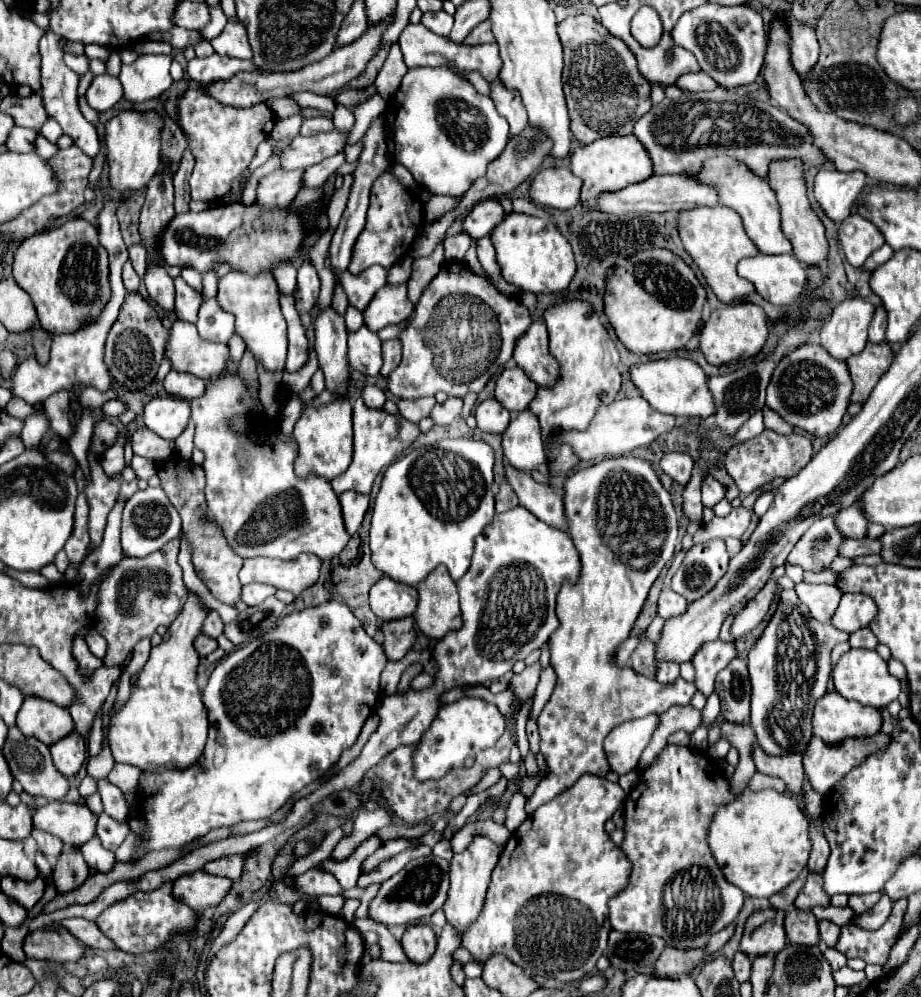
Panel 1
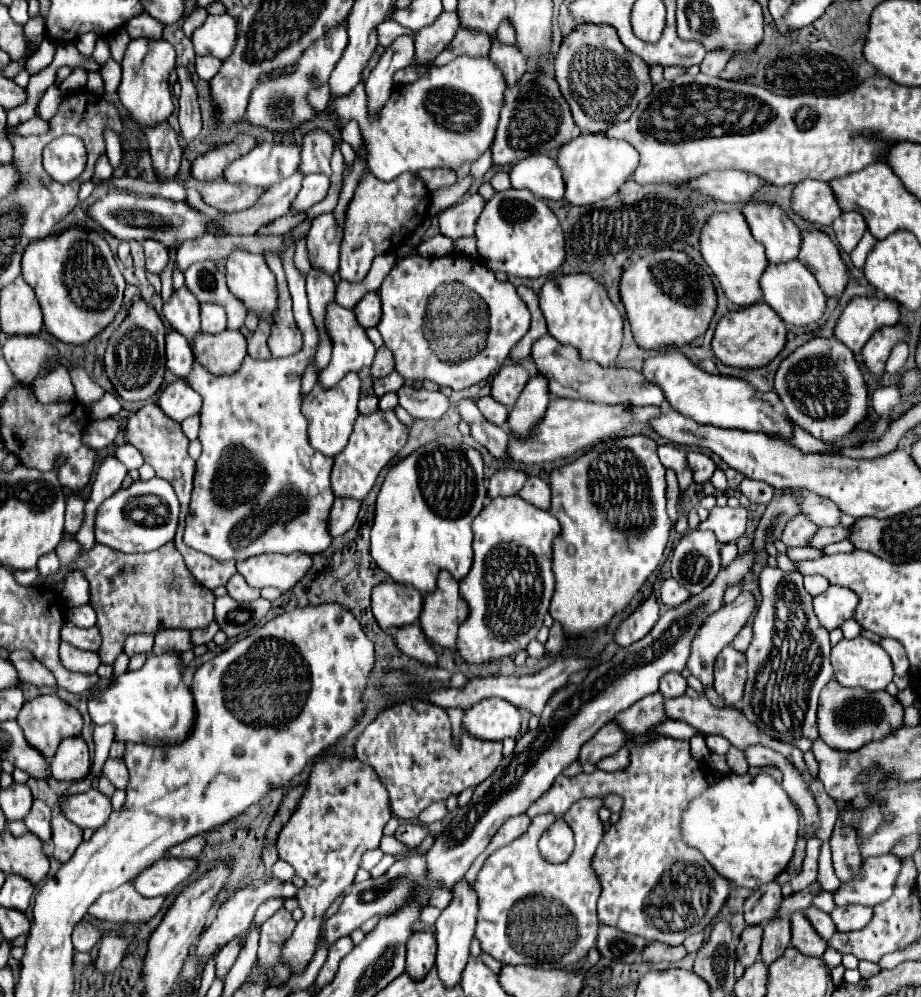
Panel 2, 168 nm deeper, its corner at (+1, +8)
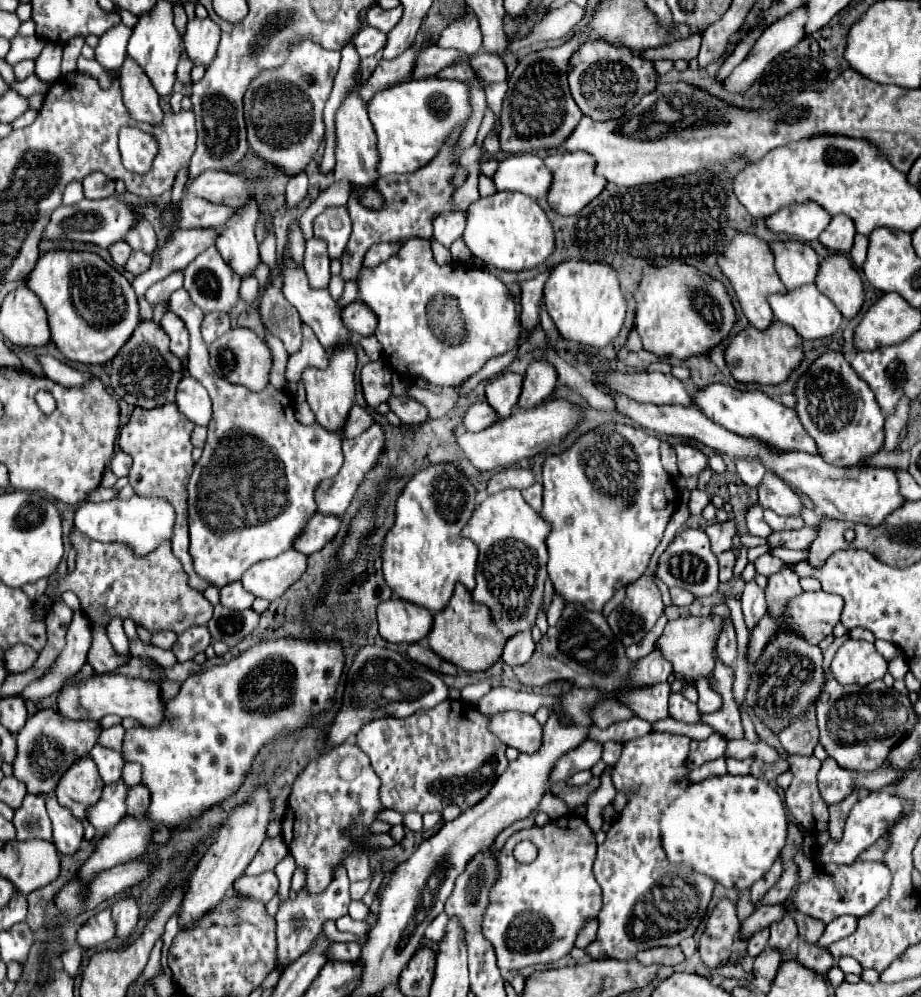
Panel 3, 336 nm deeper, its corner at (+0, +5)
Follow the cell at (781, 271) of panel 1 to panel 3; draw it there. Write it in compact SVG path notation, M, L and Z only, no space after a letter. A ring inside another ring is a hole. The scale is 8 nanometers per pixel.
M816 285L796 287L794 291L786 291L786 293L774 293L774 295L768 297L768 303L772 307L774 319L794 327L796 333L802 339L822 339L822 337L828 337L828 335L836 333L836 329L842 323L840 311L834 307L834 303L826 295L822 295L816 289Z

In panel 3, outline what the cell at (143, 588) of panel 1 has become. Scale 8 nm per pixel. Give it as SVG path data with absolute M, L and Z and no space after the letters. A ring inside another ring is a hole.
M72 529L70 541L76 549L76 567L56 581L56 591L76 593L84 615L92 621L92 647L88 651L88 663L96 673L112 673L124 665L124 659L116 655L106 635L106 627L112 617L132 619L138 627L144 627L150 633L174 631L178 635L188 627L208 623L212 603L188 585L186 571L182 571L182 563L174 559L170 543L162 543L146 557L134 557L128 547L92 541L78 529Z

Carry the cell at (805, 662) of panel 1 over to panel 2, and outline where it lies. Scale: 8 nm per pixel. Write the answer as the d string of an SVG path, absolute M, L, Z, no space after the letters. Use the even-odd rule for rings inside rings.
M763 568L759 576L759 590L761 602L757 616L753 620L753 642L747 656L747 682L745 694L741 700L745 718L749 718L761 732L781 740L797 740L797 738L811 738L817 740L817 702L819 692L823 686L833 678L833 670L829 664L829 632L821 628L817 616L813 616L811 596L803 588L803 576L799 572L783 572L779 568Z

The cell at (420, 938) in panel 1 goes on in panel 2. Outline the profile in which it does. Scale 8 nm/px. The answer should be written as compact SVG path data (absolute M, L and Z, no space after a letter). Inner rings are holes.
M415 932L407 944L407 974L411 980L421 980L435 964L435 936L431 932Z

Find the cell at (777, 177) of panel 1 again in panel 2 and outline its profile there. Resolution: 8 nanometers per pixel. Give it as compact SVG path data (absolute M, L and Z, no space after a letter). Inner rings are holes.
M819 230L805 232L799 262L813 272L825 296L839 298L843 294L849 282L849 274L841 260L839 248L831 242L827 234Z

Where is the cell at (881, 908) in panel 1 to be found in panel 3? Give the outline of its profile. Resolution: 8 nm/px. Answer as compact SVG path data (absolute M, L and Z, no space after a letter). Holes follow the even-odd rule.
M850 915L838 917L838 919L834 919L832 923L826 925L826 931L824 931L824 935L820 937L818 945L820 945L820 947L828 947L830 943L834 943L834 941L838 941L838 939L854 933L856 927L858 927L858 917L850 917Z

